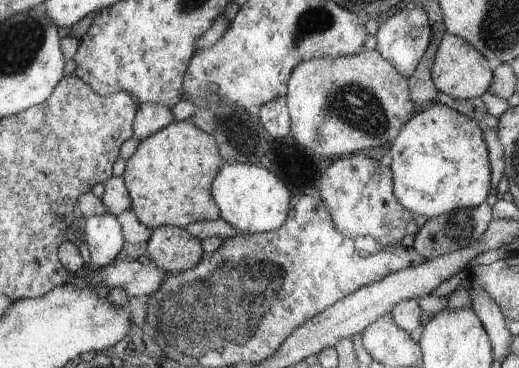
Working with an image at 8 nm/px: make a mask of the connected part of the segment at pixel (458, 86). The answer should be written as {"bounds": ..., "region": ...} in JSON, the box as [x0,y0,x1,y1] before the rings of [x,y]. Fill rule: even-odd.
{"bounds":[431,33,493,100],"region":[[[445,33],[431,66],[431,77],[439,92],[455,100],[467,100],[481,98],[493,81],[493,71],[487,63],[487,58],[477,51],[477,48],[473,47],[468,40]]]}

